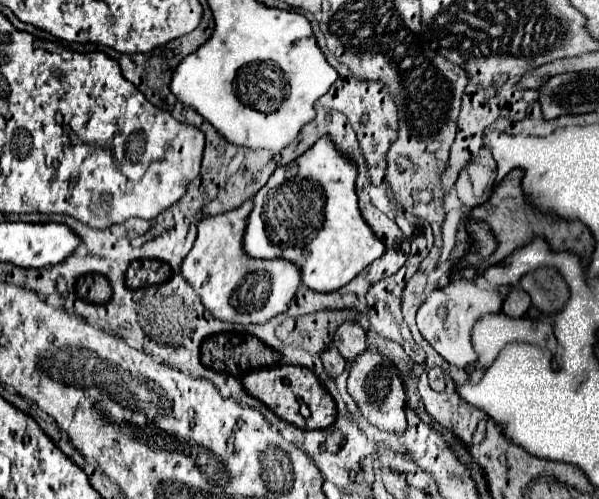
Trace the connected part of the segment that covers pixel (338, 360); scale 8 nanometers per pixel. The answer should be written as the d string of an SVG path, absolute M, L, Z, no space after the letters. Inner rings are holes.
M332 345L332 349L326 349L326 353L322 353L322 363L324 363L324 371L330 379L336 379L346 367L344 357L338 353L338 349L334 349L334 345ZM330 369L334 369L334 371L330 371Z

